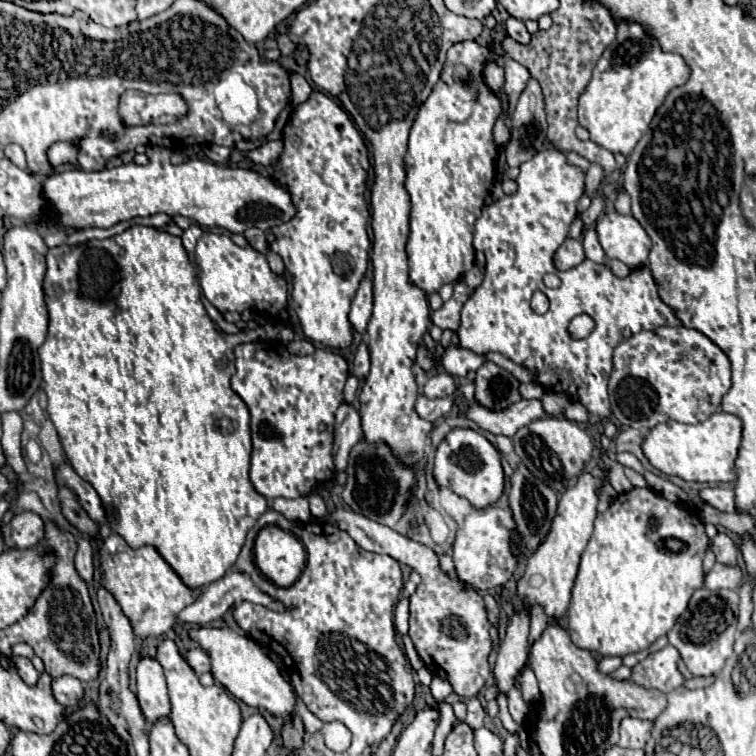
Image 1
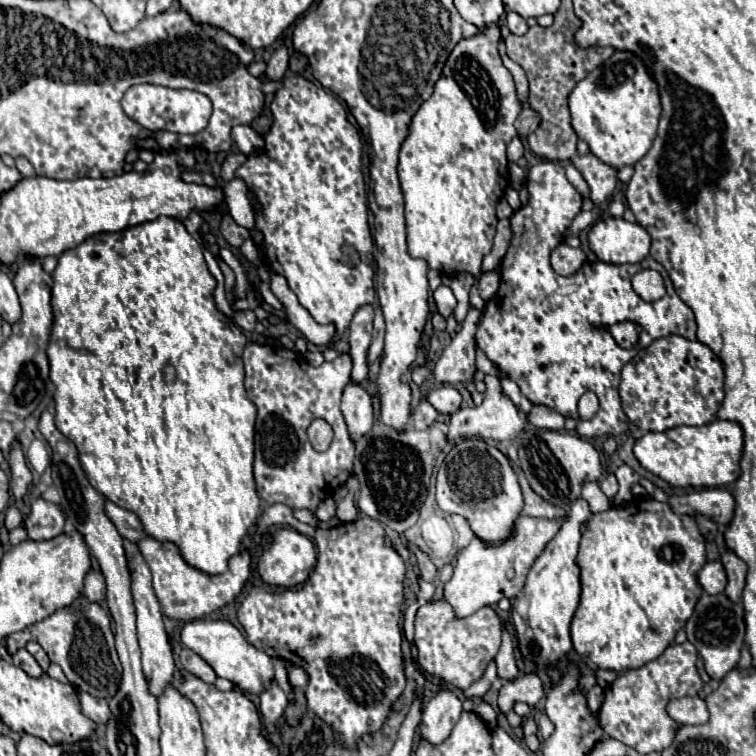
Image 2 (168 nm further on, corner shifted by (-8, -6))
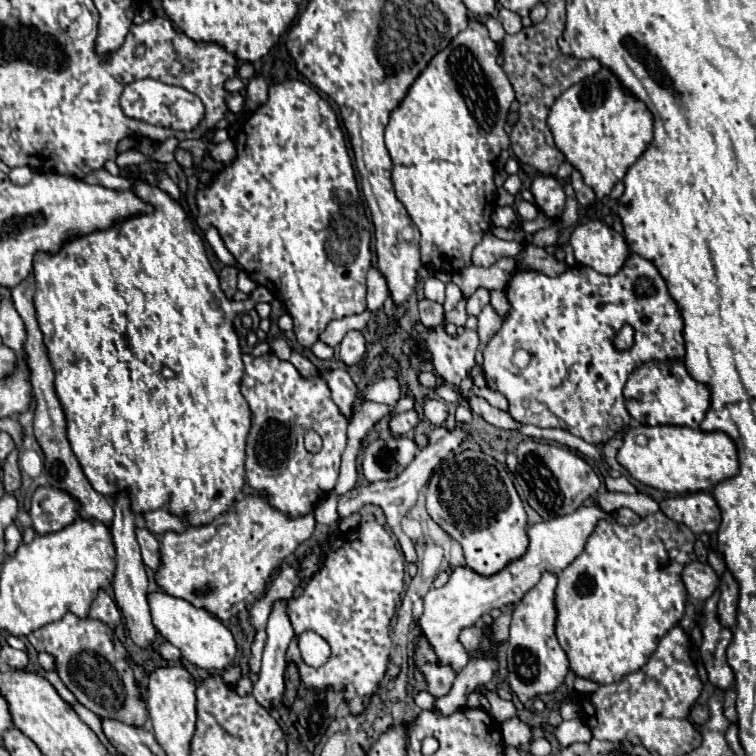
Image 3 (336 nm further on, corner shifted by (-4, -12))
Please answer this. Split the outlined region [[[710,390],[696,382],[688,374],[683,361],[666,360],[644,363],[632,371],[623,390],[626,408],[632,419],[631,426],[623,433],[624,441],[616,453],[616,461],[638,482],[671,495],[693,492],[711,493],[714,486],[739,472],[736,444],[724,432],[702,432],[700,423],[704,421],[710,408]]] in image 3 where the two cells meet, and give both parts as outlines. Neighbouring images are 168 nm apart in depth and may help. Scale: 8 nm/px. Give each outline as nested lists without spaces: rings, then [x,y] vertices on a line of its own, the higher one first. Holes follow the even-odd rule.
[[[683,361],[644,363],[632,371],[623,390],[632,422],[649,426],[675,425],[699,429],[710,408],[710,390],[688,374]]]
[[[632,423],[624,432],[624,441],[616,453],[616,461],[638,482],[671,495],[693,492],[711,493],[714,486],[739,472],[739,459],[736,444],[724,432],[702,432],[688,426]]]

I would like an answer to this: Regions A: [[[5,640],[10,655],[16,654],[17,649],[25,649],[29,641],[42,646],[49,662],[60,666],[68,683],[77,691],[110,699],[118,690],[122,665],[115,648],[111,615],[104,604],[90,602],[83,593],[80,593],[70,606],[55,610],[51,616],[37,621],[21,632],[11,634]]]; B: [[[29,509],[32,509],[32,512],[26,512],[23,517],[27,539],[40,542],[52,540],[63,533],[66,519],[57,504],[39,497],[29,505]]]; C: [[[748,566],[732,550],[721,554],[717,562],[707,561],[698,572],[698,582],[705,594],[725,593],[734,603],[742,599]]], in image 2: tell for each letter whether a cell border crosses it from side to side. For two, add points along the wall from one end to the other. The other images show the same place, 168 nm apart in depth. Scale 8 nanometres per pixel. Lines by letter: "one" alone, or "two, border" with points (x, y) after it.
A: one
B: one
C: two, border (720, 560), (727, 578), (725, 592)

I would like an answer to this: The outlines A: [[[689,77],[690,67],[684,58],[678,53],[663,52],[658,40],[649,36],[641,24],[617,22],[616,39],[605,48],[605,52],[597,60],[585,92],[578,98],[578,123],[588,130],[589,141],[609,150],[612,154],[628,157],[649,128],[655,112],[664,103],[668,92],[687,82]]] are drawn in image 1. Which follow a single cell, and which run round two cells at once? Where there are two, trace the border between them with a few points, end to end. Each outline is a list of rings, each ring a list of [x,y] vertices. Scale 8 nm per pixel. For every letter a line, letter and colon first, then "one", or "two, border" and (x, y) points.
A: one

